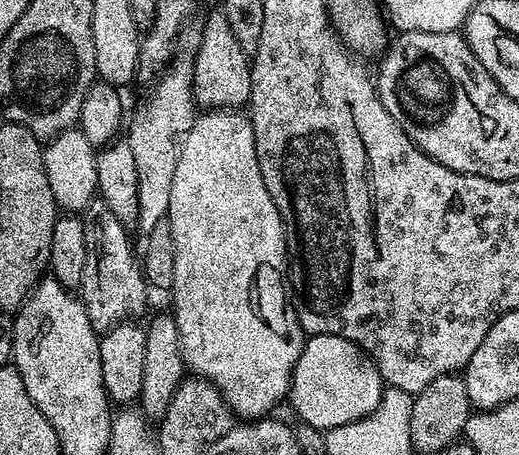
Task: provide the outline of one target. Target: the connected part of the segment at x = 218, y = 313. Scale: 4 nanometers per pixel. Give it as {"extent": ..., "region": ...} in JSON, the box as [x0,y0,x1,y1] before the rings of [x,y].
{"extent":[167,109,305,421],"region":[[[211,109],[200,114],[189,133],[183,138],[177,157],[177,173],[173,173],[173,189],[169,189],[169,209],[167,220],[173,233],[173,285],[169,298],[175,308],[173,314],[177,321],[177,337],[181,339],[181,353],[184,368],[192,376],[208,379],[219,390],[221,397],[231,406],[232,412],[240,420],[254,421],[272,414],[271,411],[279,402],[284,402],[287,390],[290,388],[291,371],[303,352],[305,333],[295,320],[294,310],[289,306],[289,287],[285,282],[288,274],[287,238],[283,232],[283,222],[277,209],[273,205],[273,197],[269,197],[269,189],[265,189],[265,181],[261,177],[261,169],[257,165],[257,149],[253,137],[253,125],[246,114],[235,109]]]}

